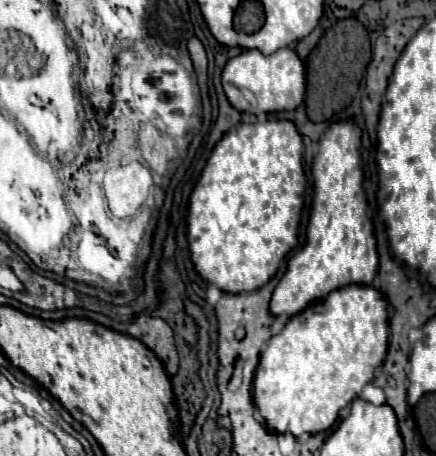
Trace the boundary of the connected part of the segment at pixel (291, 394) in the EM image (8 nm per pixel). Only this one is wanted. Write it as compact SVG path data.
M345 286L333 290L325 302L313 304L307 310L295 314L285 328L271 336L261 352L255 378L253 378L253 404L261 414L265 426L273 434L319 434L333 426L339 410L357 398L365 384L373 380L373 372L381 366L387 352L387 302L371 286Z

